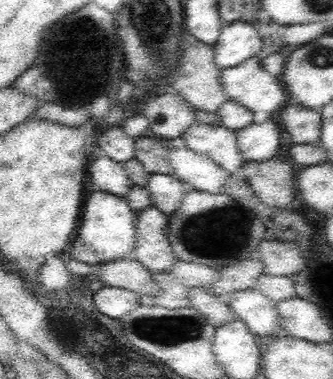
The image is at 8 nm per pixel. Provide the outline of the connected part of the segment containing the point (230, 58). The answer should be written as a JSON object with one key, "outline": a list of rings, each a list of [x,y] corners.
{"outline":[[[231,23],[223,27],[215,47],[217,65],[225,71],[245,63],[247,59],[257,57],[261,51],[261,33],[253,23]]]}

